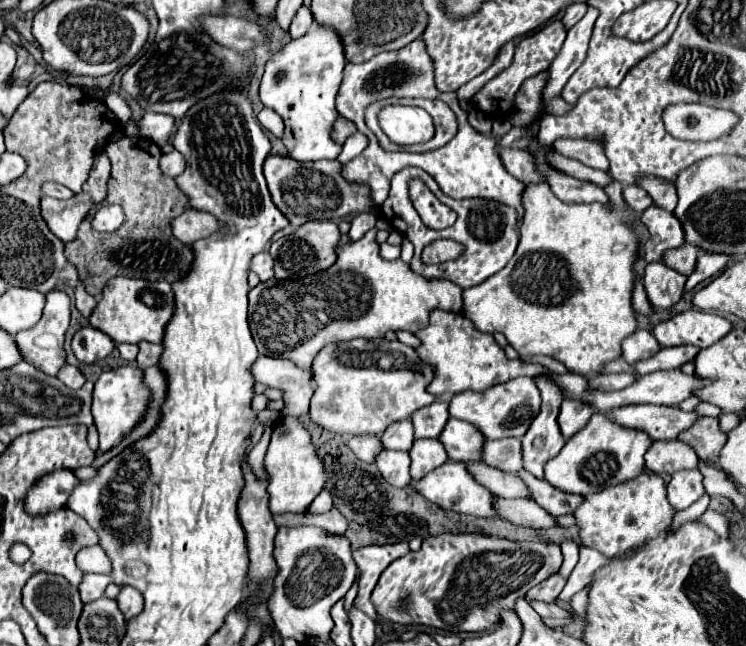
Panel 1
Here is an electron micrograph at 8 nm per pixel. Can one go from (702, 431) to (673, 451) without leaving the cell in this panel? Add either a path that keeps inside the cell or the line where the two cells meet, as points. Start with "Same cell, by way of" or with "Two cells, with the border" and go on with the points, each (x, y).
Two cells, with the border (678, 439), (682, 440), (683, 442), (686, 442), (689, 446), (691, 446), (691, 448), (695, 450), (697, 456), (700, 459)

